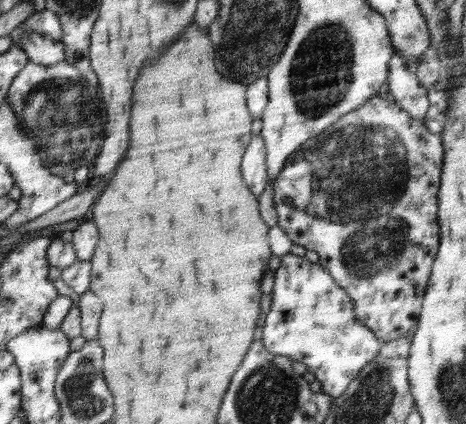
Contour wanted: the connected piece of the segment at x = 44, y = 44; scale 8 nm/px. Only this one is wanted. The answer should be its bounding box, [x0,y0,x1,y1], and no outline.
[19,31,65,65]

